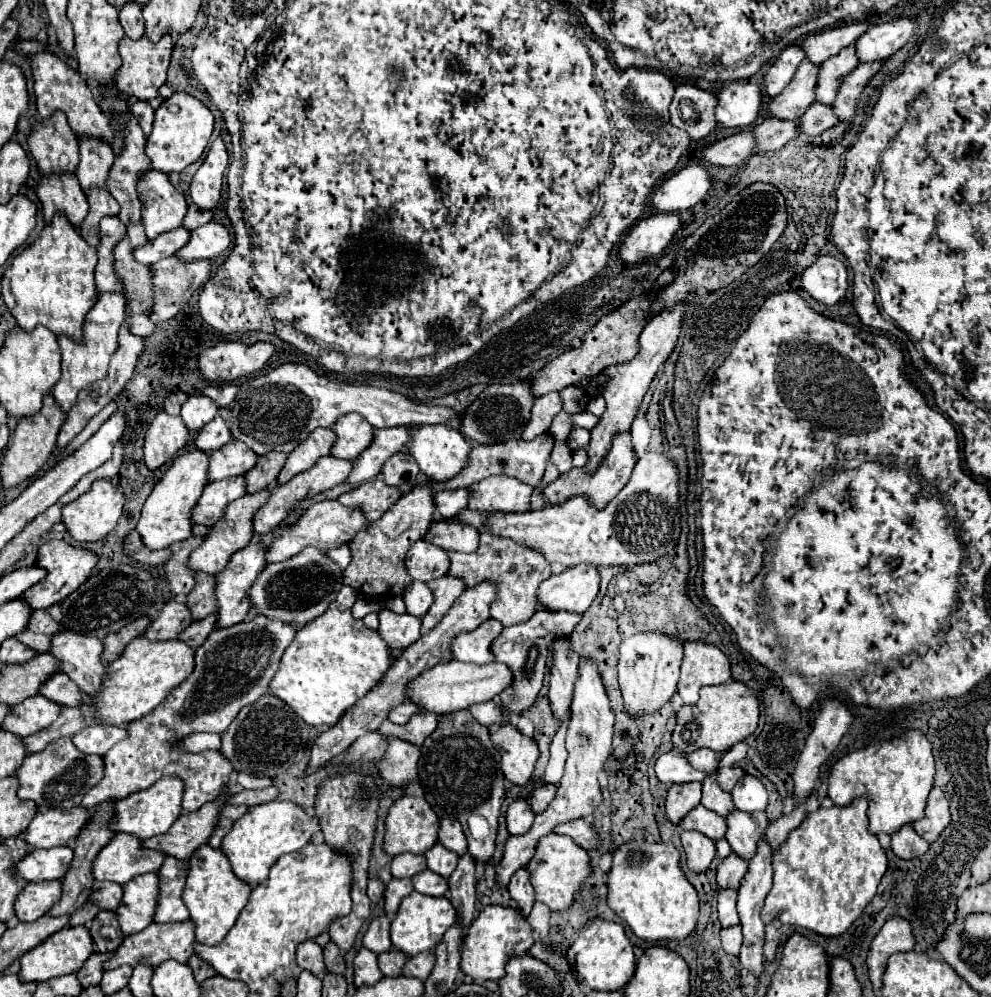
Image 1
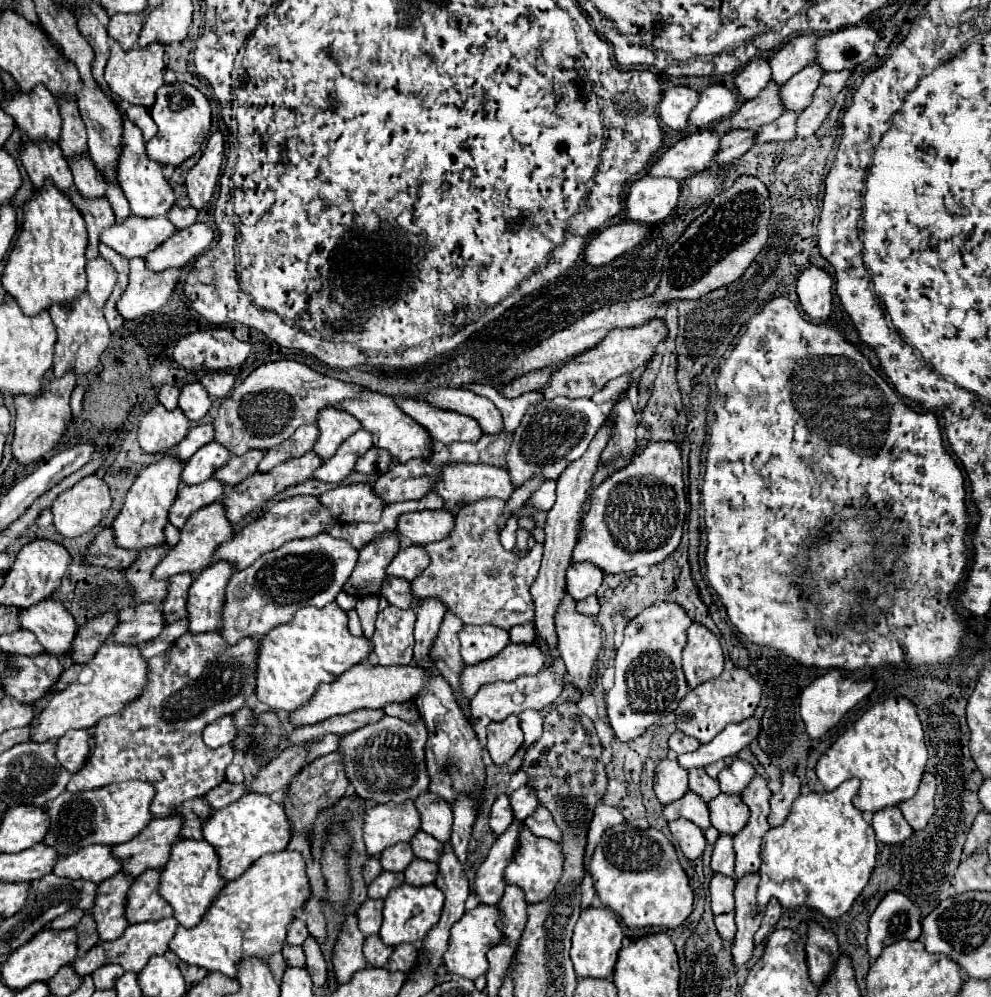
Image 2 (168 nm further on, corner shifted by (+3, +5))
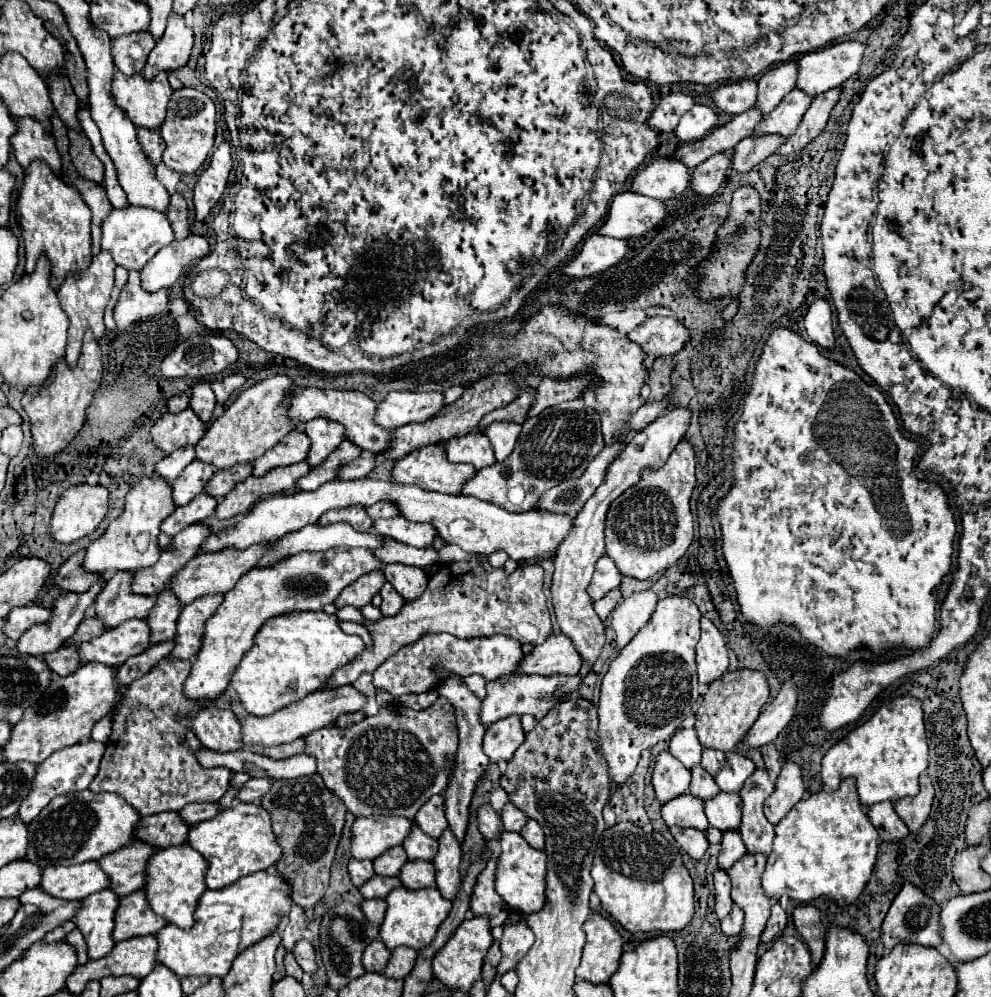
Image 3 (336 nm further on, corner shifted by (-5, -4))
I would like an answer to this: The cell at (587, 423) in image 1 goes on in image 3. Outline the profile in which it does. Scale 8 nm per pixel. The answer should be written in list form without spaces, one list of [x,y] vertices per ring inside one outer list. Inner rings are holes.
[[[573,399],[573,401],[565,401],[559,403],[555,407],[549,407],[545,411],[541,411],[537,417],[531,417],[523,423],[523,431],[517,439],[515,451],[501,463],[495,463],[491,467],[485,467],[483,471],[477,471],[477,475],[473,475],[469,479],[469,483],[463,483],[463,493],[461,495],[471,495],[489,503],[495,503],[507,511],[531,511],[533,505],[537,503],[537,499],[541,497],[541,493],[545,493],[547,489],[555,487],[557,483],[561,483],[563,479],[571,479],[571,477],[579,477],[583,475],[583,471],[587,469],[587,463],[591,463],[591,459],[595,459],[595,455],[603,449],[603,435],[601,435],[601,421],[595,409],[587,407],[583,403],[583,399]]]

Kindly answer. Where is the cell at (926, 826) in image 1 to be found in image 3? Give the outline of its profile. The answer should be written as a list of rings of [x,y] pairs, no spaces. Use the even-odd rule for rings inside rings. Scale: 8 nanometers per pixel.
[[[923,773],[919,777],[919,795],[911,799],[899,799],[899,803],[893,803],[895,813],[903,819],[909,831],[919,831],[919,827],[925,823],[931,811],[933,797],[935,797],[935,791],[933,791],[931,779],[927,777],[927,773]]]

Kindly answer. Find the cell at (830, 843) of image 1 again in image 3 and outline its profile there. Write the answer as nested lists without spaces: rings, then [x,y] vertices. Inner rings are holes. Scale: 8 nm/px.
[[[847,777],[835,791],[821,789],[809,799],[801,799],[787,813],[787,817],[779,825],[775,825],[773,851],[767,857],[767,867],[763,871],[763,889],[767,891],[771,901],[777,901],[781,895],[789,895],[789,899],[795,899],[799,903],[809,903],[817,897],[831,897],[839,905],[849,905],[861,895],[865,883],[869,881],[877,859],[877,849],[879,835],[859,803],[855,779]]]

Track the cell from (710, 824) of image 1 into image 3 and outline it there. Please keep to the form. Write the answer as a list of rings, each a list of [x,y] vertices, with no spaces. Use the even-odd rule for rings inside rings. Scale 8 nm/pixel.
[[[683,793],[671,801],[667,801],[661,807],[663,821],[671,827],[693,827],[699,831],[705,831],[709,827],[709,821],[703,813],[703,801],[693,797],[691,793]]]

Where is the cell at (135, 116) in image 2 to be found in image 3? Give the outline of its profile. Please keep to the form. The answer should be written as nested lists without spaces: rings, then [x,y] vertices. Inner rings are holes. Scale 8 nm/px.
[[[139,127],[139,129],[137,129],[137,137],[139,137],[139,145],[141,145],[143,153],[147,155],[147,159],[149,159],[153,165],[159,165],[161,153],[163,153],[163,149],[165,149],[165,143],[163,143],[159,131],[149,131],[149,129]]]

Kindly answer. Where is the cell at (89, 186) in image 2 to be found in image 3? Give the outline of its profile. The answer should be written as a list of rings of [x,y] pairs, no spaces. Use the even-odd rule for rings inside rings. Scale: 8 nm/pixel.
[[[67,127],[67,135],[69,135],[69,155],[77,171],[85,179],[103,183],[103,163],[95,157],[87,135],[83,135],[81,129],[73,129],[73,127]]]

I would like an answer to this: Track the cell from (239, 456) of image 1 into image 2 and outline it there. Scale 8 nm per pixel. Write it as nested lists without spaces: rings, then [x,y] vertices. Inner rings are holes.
[[[209,442],[207,446],[203,446],[199,452],[195,452],[183,468],[183,482],[185,484],[199,484],[205,482],[209,478],[213,478],[215,470],[219,470],[219,466],[225,466],[227,460],[231,460],[231,450],[227,450],[227,446],[219,446],[219,442]]]

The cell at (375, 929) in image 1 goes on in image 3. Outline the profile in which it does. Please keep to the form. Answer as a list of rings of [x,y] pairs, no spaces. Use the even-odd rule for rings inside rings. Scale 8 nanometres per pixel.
[[[365,899],[363,903],[361,903],[361,909],[363,909],[363,913],[365,913],[365,917],[373,923],[373,925],[381,925],[383,923],[383,917],[385,917],[385,907],[387,907],[387,903],[383,901],[383,899]]]

